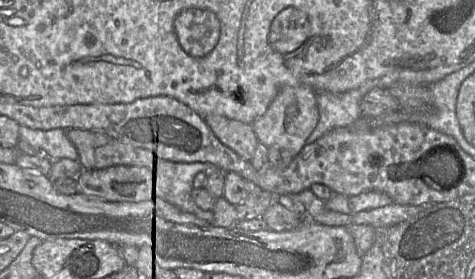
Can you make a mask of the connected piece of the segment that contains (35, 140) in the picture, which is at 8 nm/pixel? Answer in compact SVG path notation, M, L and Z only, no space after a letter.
M20 125L19 141L37 150L38 154L45 155L52 160L68 158L78 161L77 149L63 129L38 130Z

